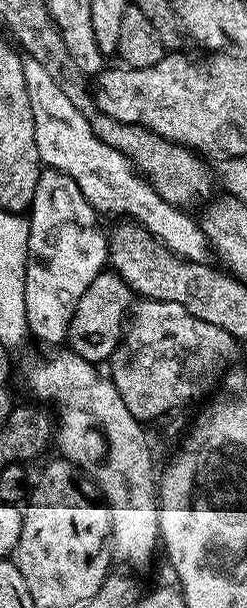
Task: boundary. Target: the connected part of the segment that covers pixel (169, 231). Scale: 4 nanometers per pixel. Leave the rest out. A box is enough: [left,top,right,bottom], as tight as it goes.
[23,57,210,263]

